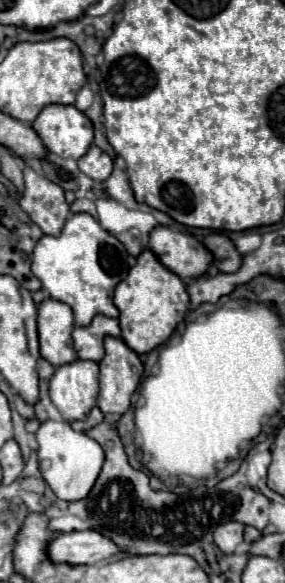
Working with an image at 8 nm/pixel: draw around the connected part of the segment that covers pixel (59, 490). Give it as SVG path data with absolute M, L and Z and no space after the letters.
M44 421L36 433L38 441L38 463L42 477L54 491L54 495L62 501L80 501L88 497L92 491L100 467L104 465L104 449L100 443L90 439L86 433L78 433L66 421Z

